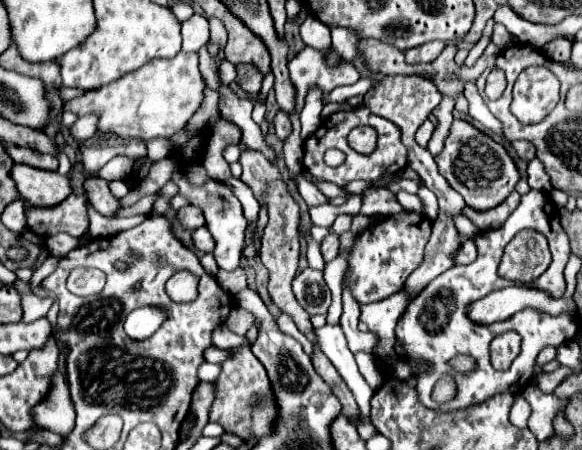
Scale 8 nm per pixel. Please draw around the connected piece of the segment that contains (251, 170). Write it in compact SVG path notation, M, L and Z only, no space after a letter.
M246 150L240 156L240 164L244 168L242 172L242 182L250 186L254 198L258 202L262 202L268 210L268 224L264 228L264 236L262 236L262 246L260 246L260 258L262 264L270 270L270 296L276 302L276 306L290 314L298 326L300 332L304 332L312 342L314 342L314 334L312 334L312 324L310 324L310 316L308 312L298 304L294 292L292 292L292 280L296 276L298 270L298 252L300 252L300 234L298 234L298 220L300 220L300 208L296 204L296 200L288 194L288 186L282 180L282 174L278 172L278 168L274 164L270 164L260 152L256 150Z

